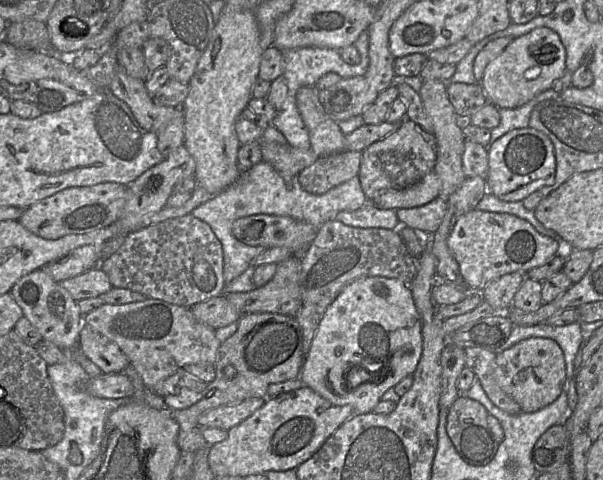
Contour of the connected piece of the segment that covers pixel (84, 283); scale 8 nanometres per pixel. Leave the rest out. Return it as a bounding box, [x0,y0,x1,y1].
[60,267,113,302]

